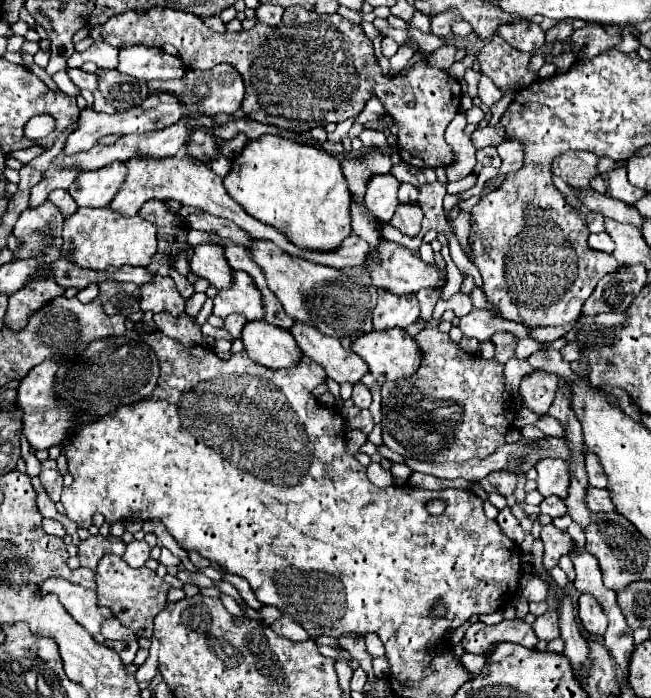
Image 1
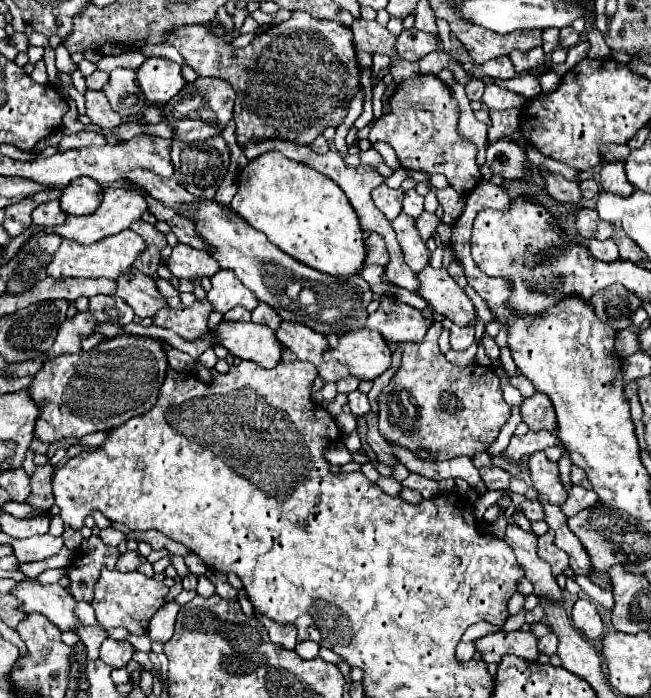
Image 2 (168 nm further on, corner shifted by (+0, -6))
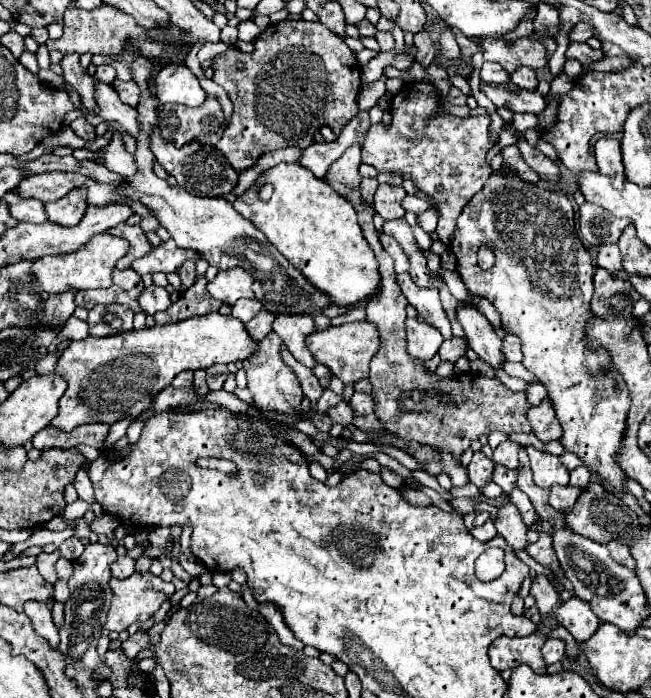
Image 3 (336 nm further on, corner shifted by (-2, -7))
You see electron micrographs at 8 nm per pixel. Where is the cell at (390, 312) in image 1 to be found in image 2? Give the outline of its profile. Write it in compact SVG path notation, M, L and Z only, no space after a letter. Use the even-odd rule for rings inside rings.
M385 296L367 320L367 328L381 332L389 342L421 342L429 326L431 322L425 320L417 308L393 302L393 298Z

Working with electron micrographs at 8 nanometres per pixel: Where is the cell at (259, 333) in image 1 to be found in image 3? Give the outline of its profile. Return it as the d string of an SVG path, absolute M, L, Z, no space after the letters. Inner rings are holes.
M221 313L191 317L171 325L133 329L111 337L87 337L73 341L63 351L55 367L55 373L65 377L69 387L59 401L59 415L51 425L63 431L73 431L83 423L113 425L125 415L137 417L151 405L151 397L171 385L173 377L181 371L243 361L251 357L255 349L257 343L251 341L243 323Z

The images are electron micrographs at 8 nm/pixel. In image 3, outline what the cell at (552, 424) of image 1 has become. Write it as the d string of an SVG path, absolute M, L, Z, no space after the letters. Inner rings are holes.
M503 441L503 443L493 451L491 461L493 461L493 465L501 465L501 467L507 467L507 469L515 469L515 465L519 465L517 451L519 451L519 445L517 445L517 443Z

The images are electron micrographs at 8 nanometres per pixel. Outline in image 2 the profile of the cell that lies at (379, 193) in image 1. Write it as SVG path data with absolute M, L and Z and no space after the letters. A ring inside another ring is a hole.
M381 184L373 190L373 202L375 206L389 218L395 220L401 214L401 202L403 202L403 190L389 188L387 184Z

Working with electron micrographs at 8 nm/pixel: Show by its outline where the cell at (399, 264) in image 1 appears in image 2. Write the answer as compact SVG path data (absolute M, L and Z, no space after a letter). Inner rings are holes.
M427 266L425 270L417 272L419 288L417 294L429 302L429 306L449 318L457 326L475 324L475 308L461 286L449 276L445 268Z

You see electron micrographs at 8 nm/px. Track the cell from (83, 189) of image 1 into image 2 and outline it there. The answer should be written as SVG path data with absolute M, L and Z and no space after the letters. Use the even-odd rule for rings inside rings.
M77 178L63 190L59 202L67 214L87 216L93 214L101 204L101 194L103 188L99 182L93 182L93 178Z

